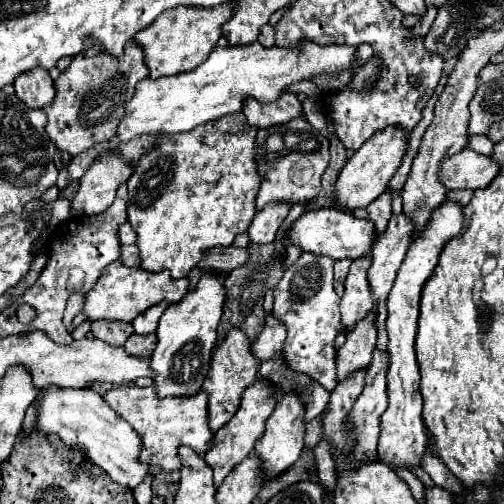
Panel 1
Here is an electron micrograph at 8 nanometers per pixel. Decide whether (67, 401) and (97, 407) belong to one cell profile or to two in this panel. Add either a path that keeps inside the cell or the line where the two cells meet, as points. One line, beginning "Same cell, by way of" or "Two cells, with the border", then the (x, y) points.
Same cell, by way of (82, 401)

